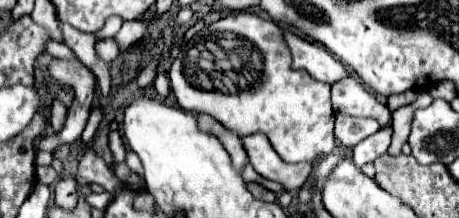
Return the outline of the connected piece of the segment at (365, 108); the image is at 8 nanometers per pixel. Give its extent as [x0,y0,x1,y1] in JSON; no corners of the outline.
[331,77,392,127]

